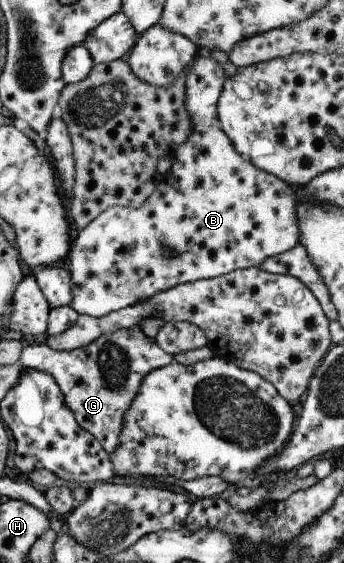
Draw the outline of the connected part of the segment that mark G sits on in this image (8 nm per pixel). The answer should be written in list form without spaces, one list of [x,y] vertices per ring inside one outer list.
[[[134,326],[130,330],[114,330],[110,334],[102,334],[87,346],[70,351],[54,351],[44,343],[34,345],[25,341],[18,364],[50,374],[63,396],[65,406],[71,411],[78,426],[86,430],[86,433],[89,433],[106,453],[112,454],[118,448],[122,418],[126,414],[126,408],[132,404],[132,398],[138,392],[142,378],[148,372],[166,366],[171,361],[172,355],[160,350],[153,339],[148,339],[141,332],[139,326]]]

